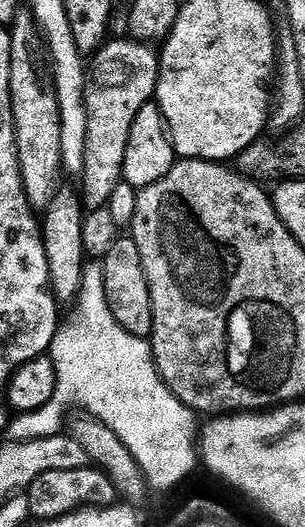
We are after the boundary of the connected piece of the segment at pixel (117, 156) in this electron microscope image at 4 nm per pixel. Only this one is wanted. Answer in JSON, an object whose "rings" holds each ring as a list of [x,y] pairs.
{"rings":[[[131,37],[105,42],[95,52],[96,64],[90,67],[88,86],[89,137],[87,163],[84,169],[84,195],[89,208],[107,208],[115,187],[122,182],[124,158],[130,133],[138,113],[147,103],[153,102],[160,83],[160,63],[148,63],[148,48],[132,51],[137,40]]]}

